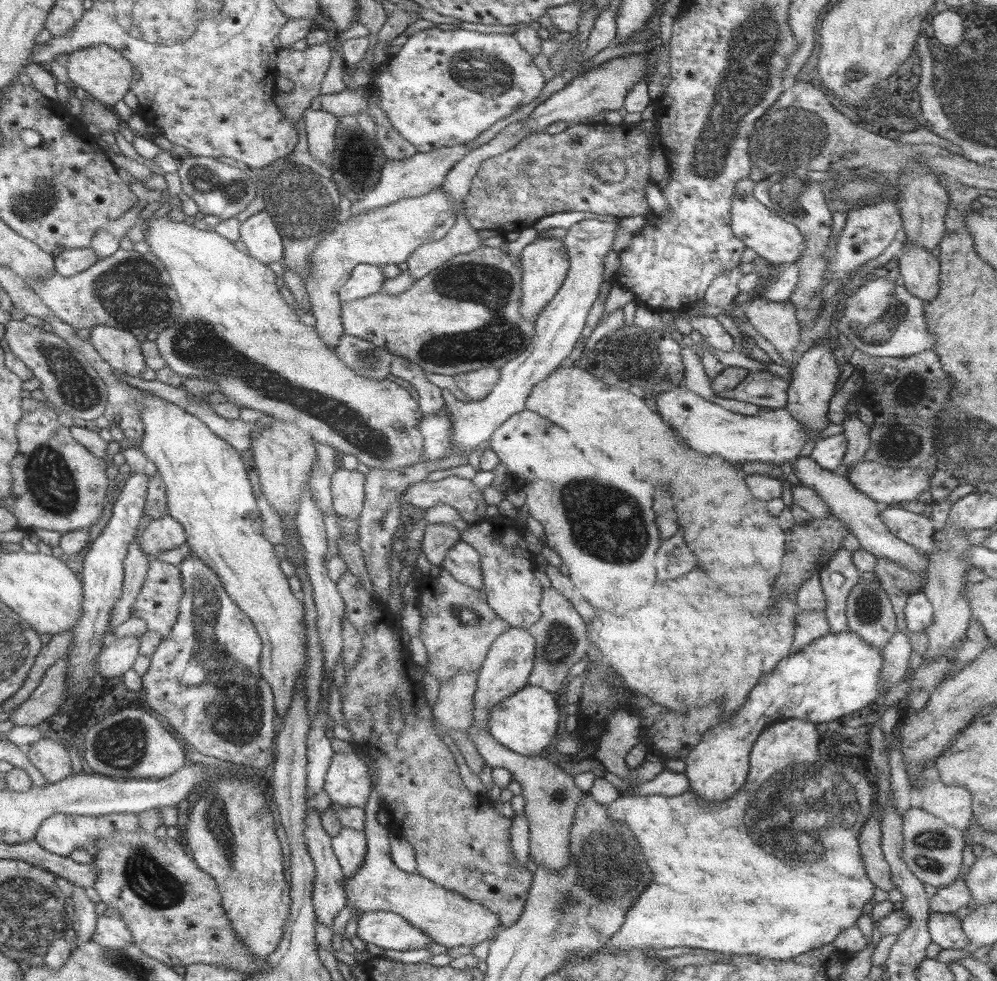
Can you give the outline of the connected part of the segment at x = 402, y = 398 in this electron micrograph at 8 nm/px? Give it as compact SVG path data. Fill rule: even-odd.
M168 215L160 216L159 219L152 219L146 225L144 234L145 250L154 254L164 264L173 280L174 288L183 310L176 320L176 325L165 328L155 340L162 358L171 370L174 370L183 379L188 376L198 377L208 380L213 384L218 384L220 390L224 392L223 394L228 396L228 398L232 398L235 404L242 404L242 406L253 408L254 410L261 410L266 415L272 415L274 418L283 420L284 422L294 423L298 428L311 434L314 440L324 443L326 446L332 446L340 455L355 456L359 463L366 465L370 470L374 470L374 468L380 468L380 470L398 470L398 468L406 468L406 466L422 462L422 458L424 458L424 439L420 432L419 424L424 414L419 409L416 400L412 398L406 389L390 381L390 379L380 381L372 378L363 378L353 370L350 370L338 358L335 349L330 348L325 342L322 342L315 327L302 323L298 319L299 313L286 303L278 287L276 287L277 267L263 264L245 252L239 251L233 242L222 237L212 229L201 230L194 227L191 220L188 219L182 222L174 222L169 219Z

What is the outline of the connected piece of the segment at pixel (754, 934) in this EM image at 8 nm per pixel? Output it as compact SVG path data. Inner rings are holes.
M789 718L782 721L774 721L764 727L758 735L752 750L749 752L749 773L746 782L735 792L730 799L724 802L708 802L701 799L697 793L691 789L678 796L662 796L660 794L650 794L648 796L626 794L618 797L612 803L606 805L610 818L613 821L625 822L632 834L638 838L642 854L648 860L650 870L654 872L654 884L658 888L646 888L642 892L642 898L636 900L634 908L626 912L624 925L620 931L616 932L608 944L604 946L602 954L620 954L620 952L630 952L630 950L660 950L666 948L676 948L678 946L688 946L692 949L703 949L723 953L724 955L757 955L766 959L778 961L788 961L793 957L805 954L806 952L818 949L824 945L831 945L840 932L852 928L856 925L856 920L863 914L863 905L873 900L874 883L868 878L863 865L864 859L859 849L858 835L863 824L876 808L876 790L878 778L876 776L876 764L871 760L872 748L866 752L864 744L862 747L856 744L857 740L851 740L852 744L843 742L834 751L826 753L822 751L822 743L816 731L816 725L806 719ZM798 842L806 842L810 854L800 860L800 846Z

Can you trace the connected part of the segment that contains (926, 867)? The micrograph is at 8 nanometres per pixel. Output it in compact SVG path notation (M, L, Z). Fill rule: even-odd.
M911 807L902 814L903 851L901 857L910 872L920 882L935 887L945 887L959 877L962 868L962 848L965 846L963 830L946 824L942 818L925 810Z

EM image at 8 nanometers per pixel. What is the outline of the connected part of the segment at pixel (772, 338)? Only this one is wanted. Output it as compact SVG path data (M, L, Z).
M759 296L750 301L746 308L745 315L749 323L760 332L768 342L774 345L774 348L779 352L780 356L788 362L795 362L793 350L800 344L801 330L798 319L796 318L796 309L791 302L772 302Z

